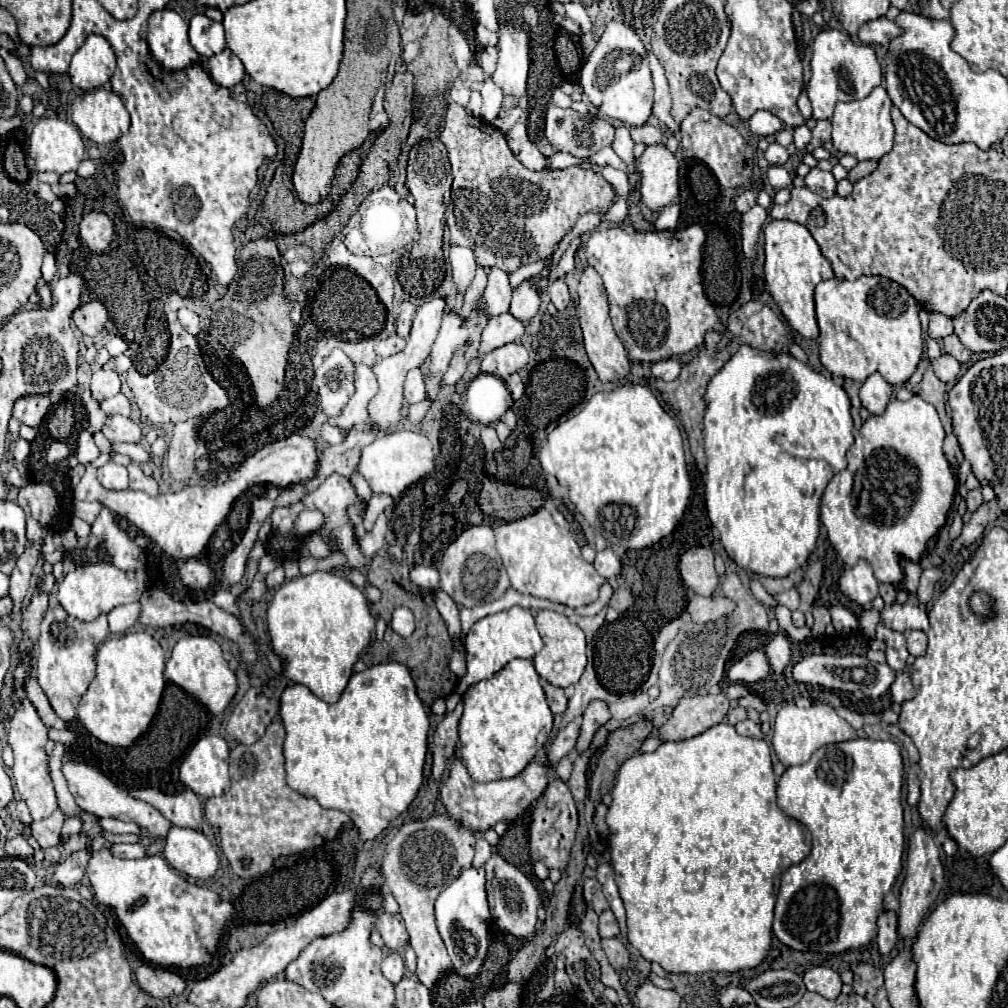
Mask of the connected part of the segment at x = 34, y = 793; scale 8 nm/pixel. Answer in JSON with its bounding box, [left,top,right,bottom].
[7,699,59,821]

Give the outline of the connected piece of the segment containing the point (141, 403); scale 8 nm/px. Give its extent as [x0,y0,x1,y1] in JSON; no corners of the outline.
[127,311,229,425]

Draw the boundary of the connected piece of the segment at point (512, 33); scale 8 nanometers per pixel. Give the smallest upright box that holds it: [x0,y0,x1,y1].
[491,25,529,97]

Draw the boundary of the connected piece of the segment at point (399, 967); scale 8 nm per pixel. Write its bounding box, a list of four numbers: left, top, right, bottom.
[381,951,405,983]

